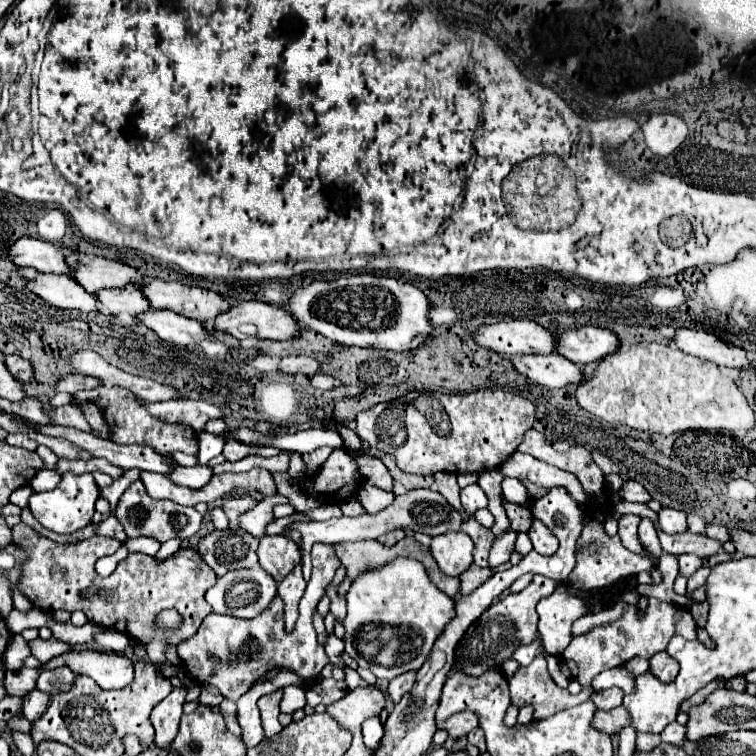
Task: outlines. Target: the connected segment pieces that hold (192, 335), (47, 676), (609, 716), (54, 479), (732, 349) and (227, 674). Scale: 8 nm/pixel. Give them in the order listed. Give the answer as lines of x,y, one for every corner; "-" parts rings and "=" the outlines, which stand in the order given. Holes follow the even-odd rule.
150,309
142,315
138,315
138,319
150,327
154,333
158,333
160,339
174,343
174,345
196,345
204,339
214,339
214,335
198,321
182,317
174,311
168,309
=
62,665
62,667
56,667
52,671
44,671
40,673
38,677
38,683
36,687
44,693
56,693
56,691
66,691
70,689
70,685
74,685
74,679
78,675
68,667
68,665
=
616,707
610,711
596,711
592,725
596,729
612,735
612,733
620,733
624,727
630,727
632,721
630,721
630,715
626,713
624,707
=
40,471
38,477
34,477
30,481
30,487
34,491
50,491
54,487
58,487
58,481
60,481
60,475
58,473
46,473
46,471
=
678,329
674,335
674,343
684,353
694,355
698,359
712,361
722,367
730,367
730,369
750,367
750,359
746,357
744,349
740,349
724,339
718,339
716,335
708,335
706,331
=
314,545
312,547
312,579
308,581
306,593
300,601
300,617
296,621
294,631
284,629
284,603
276,595
272,603
254,619
238,619
230,615
218,615
210,613
204,623
200,625
198,633
190,637
188,641
182,641
178,645
178,655
186,667
186,671
198,681
214,685
222,691
222,695
230,701
238,701
240,695
244,695
262,675
270,673
276,667
286,667
294,671
296,675
304,677
306,681
314,681
320,677
320,671
328,663
328,655
324,653
324,647
316,641
316,631
312,625
312,615
316,611
318,601
324,595
326,585
334,579
340,563
334,555
332,545
-
208,653
214,653
222,659
220,665
212,665
208,661

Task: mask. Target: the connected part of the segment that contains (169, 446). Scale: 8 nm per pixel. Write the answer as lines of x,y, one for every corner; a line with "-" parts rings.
98,387
94,391
78,391
74,395
74,401
94,401
112,431
112,441
114,443
124,443
124,445
146,445
152,447
156,453
162,453
165,459
172,459
172,455
176,451
188,453
188,455
196,455
198,453
198,439
194,429
190,429
188,425
168,425
156,417
152,417
148,411
144,411
144,407
136,401
136,397
122,387

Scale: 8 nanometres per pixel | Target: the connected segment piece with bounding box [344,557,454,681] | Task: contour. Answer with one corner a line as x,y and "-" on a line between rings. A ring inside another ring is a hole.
398,557
392,563
368,571
366,575
358,577
350,591
346,593
348,601
348,615
344,619
346,627
346,653
356,659
360,667
370,669
378,679
392,679
406,671
418,671
426,657
430,655
430,649
434,647
434,641
442,635
442,629
446,629
448,621
454,619
454,599
446,597
446,593
438,591
438,587
428,579
424,565
416,559
404,559
-
360,625
390,625
390,627
402,627
412,633
412,637
404,639
404,647
398,657
398,665
382,667
374,661
366,661
366,657
360,653

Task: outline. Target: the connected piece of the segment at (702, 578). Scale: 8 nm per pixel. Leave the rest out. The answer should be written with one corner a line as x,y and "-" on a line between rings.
702,566
687,580
688,594
692,594
698,587
701,587
706,583
706,580
710,574
710,568

